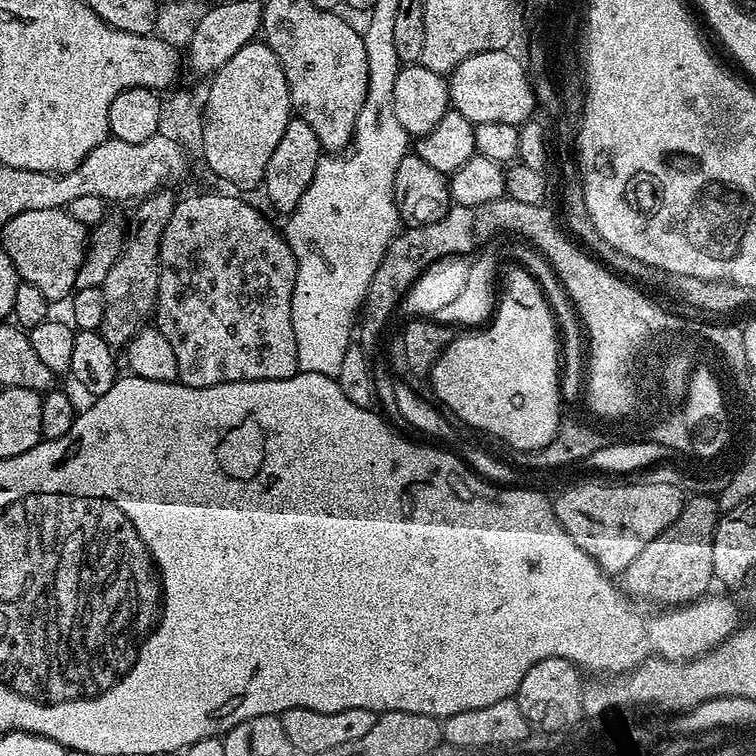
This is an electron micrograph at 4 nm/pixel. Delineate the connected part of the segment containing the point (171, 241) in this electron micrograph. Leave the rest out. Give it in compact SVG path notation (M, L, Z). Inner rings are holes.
M204 192L201 196L188 196L185 200L182 198L176 200L173 208L173 214L170 215L170 222L166 225L165 233L162 234L161 240L161 258L160 258L160 285L157 290L156 308L154 313L154 326L162 334L162 338L166 338L166 342L170 342L170 346L174 346L174 362L178 362L178 370L176 371L176 380L186 386L194 386L195 388L205 388L206 386L218 386L226 382L246 382L247 380L281 380L282 378L290 378L295 376L298 369L298 346L294 342L294 322L292 321L292 295L294 294L294 282L296 281L296 259L290 250L290 246L284 241L283 235L271 224L270 221L260 216L260 212L252 204L247 204L244 200L239 200L236 196L223 196L220 192Z

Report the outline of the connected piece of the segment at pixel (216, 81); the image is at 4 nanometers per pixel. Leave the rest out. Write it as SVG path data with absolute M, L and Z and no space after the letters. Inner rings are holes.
M253 42L242 46L242 50L238 50L238 54L234 54L234 58L230 58L230 62L226 62L216 69L207 87L208 100L204 104L204 129L202 130L203 162L208 163L208 168L214 175L221 176L222 179L229 180L232 184L259 185L264 179L266 162L270 162L270 154L274 154L275 148L278 147L278 141L282 139L282 134L286 134L286 126L289 120L293 119L294 116L292 103L290 102L290 90L286 86L286 74L282 74L282 66L278 62L274 50L270 50L268 45L263 42Z

